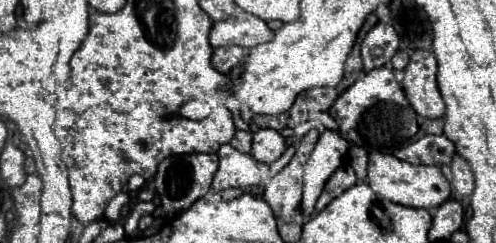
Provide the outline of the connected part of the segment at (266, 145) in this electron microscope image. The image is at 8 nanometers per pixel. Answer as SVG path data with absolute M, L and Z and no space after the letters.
M258 129L254 133L254 143L252 143L252 157L262 163L272 163L276 161L286 149L286 139L276 131L276 129Z

